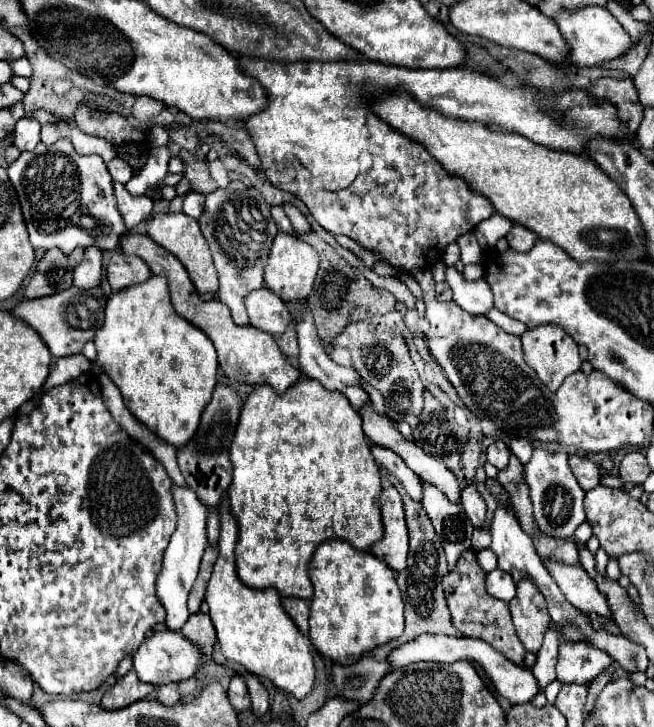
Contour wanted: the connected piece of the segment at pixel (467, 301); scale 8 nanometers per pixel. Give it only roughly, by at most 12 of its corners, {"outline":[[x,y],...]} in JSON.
{"outline":[[455,267],[445,281],[453,301],[471,315],[493,309],[485,279],[467,281]]}

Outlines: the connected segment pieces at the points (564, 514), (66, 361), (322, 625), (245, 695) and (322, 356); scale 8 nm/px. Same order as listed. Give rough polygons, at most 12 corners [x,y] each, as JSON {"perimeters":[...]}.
{"perimeters":[[[565,451],[525,465],[535,521],[555,539],[585,521]],[[83,355],[55,359],[43,391],[89,371]],[[341,539],[313,553],[309,637],[341,665],[401,637],[393,571]],[[235,675],[227,695],[235,711],[251,707],[245,679]],[[309,311],[299,319],[299,367],[357,411],[369,407],[363,379],[331,361]]]}

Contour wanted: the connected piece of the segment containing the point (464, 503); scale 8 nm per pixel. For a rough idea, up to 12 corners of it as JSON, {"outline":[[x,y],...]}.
{"outline":[[475,483],[461,491],[461,507],[475,527],[485,519],[485,501]]}

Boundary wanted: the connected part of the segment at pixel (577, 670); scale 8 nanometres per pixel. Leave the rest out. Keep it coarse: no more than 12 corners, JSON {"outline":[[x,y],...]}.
{"outline":[[561,639],[557,679],[589,683],[611,663],[587,643]]}

